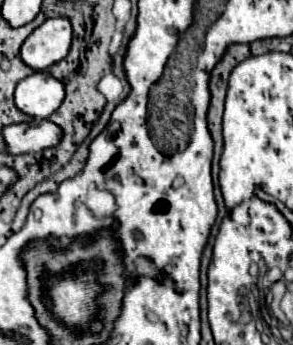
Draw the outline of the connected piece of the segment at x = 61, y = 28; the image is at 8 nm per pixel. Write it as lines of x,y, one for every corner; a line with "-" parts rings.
69,18
45,20
21,46
21,58
35,70
45,70
69,54
73,28

